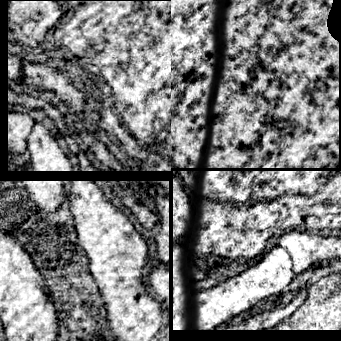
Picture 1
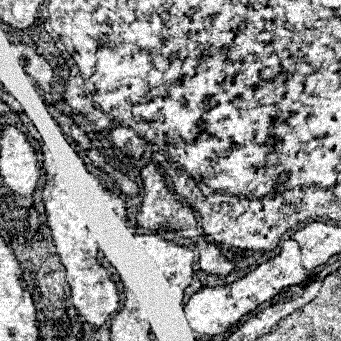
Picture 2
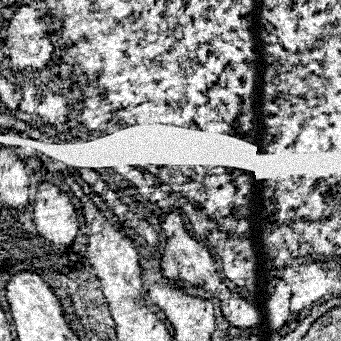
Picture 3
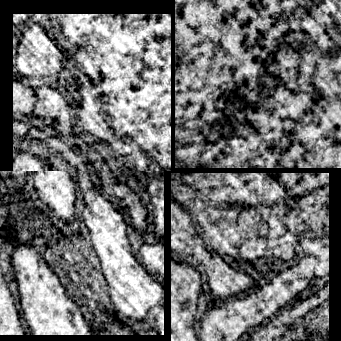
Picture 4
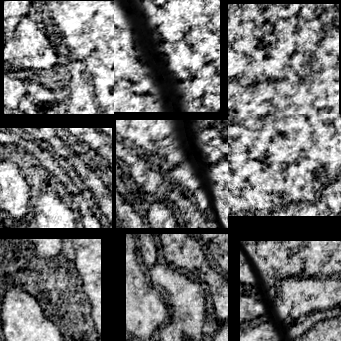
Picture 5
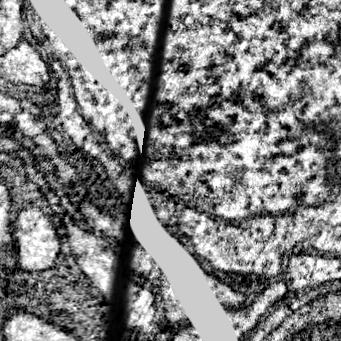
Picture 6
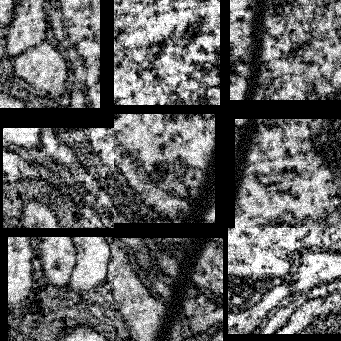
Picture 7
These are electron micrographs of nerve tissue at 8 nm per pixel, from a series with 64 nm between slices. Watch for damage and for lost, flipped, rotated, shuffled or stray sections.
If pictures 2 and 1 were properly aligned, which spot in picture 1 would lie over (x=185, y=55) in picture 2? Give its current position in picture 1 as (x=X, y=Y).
(x=200, y=75)

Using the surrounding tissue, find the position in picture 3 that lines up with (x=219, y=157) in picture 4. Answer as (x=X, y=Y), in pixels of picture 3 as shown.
(x=225, y=197)

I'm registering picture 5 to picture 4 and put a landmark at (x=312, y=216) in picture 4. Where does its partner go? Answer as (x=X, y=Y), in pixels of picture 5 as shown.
(x=293, y=255)

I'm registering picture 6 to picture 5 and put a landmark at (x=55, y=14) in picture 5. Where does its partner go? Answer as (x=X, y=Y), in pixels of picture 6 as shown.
(x=39, y=27)

